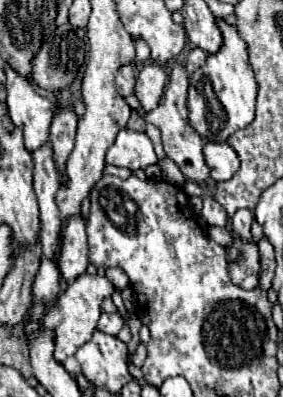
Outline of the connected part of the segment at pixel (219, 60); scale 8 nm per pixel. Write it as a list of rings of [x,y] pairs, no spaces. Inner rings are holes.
[[[219,21],[223,31],[223,47],[219,53],[209,55],[201,71],[189,77],[189,97],[187,97],[187,123],[201,135],[205,143],[223,143],[227,137],[239,129],[245,129],[255,119],[255,97],[257,81],[247,63],[247,47],[233,25]]]

